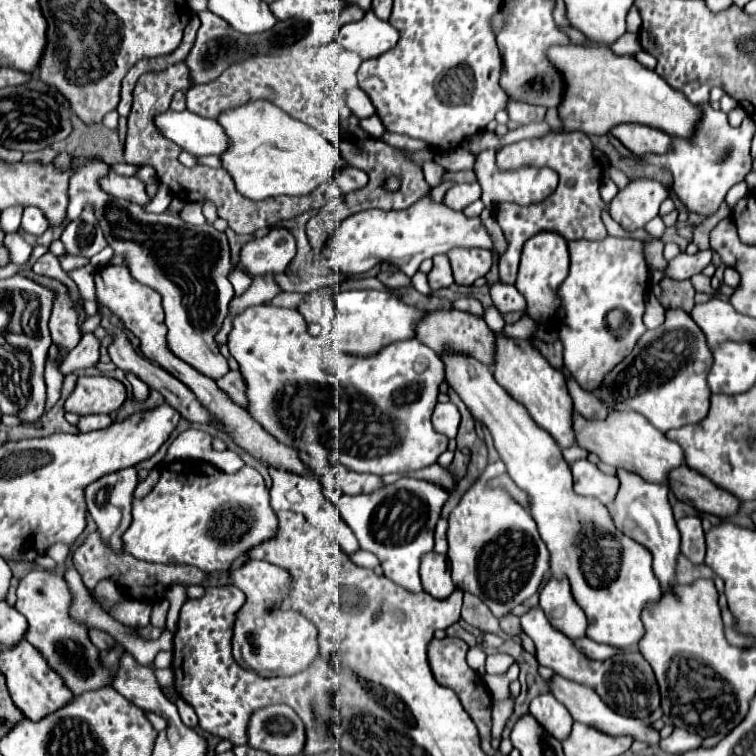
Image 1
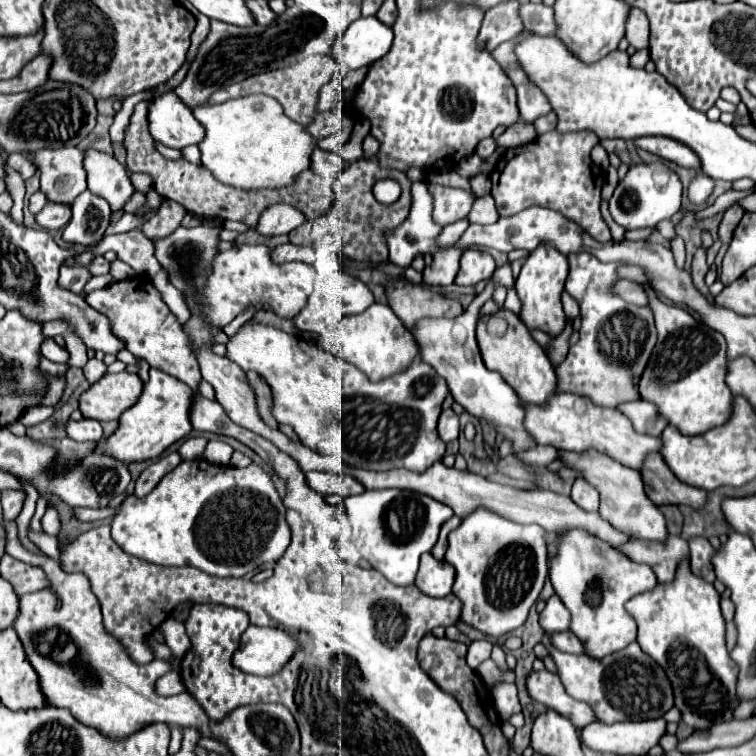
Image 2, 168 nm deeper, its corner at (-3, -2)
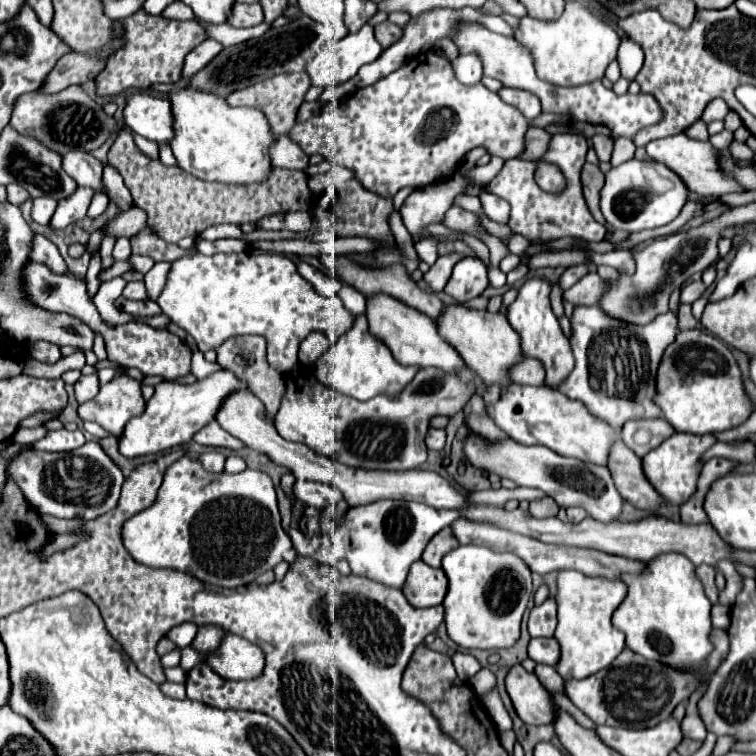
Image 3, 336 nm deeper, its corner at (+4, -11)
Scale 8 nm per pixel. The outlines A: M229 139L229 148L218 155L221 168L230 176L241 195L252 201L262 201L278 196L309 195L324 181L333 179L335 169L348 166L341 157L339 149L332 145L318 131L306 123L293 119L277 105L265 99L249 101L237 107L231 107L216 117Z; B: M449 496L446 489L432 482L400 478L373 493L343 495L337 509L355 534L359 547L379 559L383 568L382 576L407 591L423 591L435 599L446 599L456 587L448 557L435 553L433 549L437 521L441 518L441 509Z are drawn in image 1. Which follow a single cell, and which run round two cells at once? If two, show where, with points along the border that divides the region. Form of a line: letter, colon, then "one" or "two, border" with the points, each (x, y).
A: one
B: two, border (432, 551), (426, 552), (419, 562), (418, 574), (423, 590)

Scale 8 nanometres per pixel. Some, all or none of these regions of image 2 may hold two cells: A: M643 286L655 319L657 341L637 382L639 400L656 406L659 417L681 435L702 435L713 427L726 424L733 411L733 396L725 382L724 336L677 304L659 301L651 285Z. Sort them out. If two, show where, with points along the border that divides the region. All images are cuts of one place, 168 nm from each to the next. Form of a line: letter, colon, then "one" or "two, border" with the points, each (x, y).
A: one

